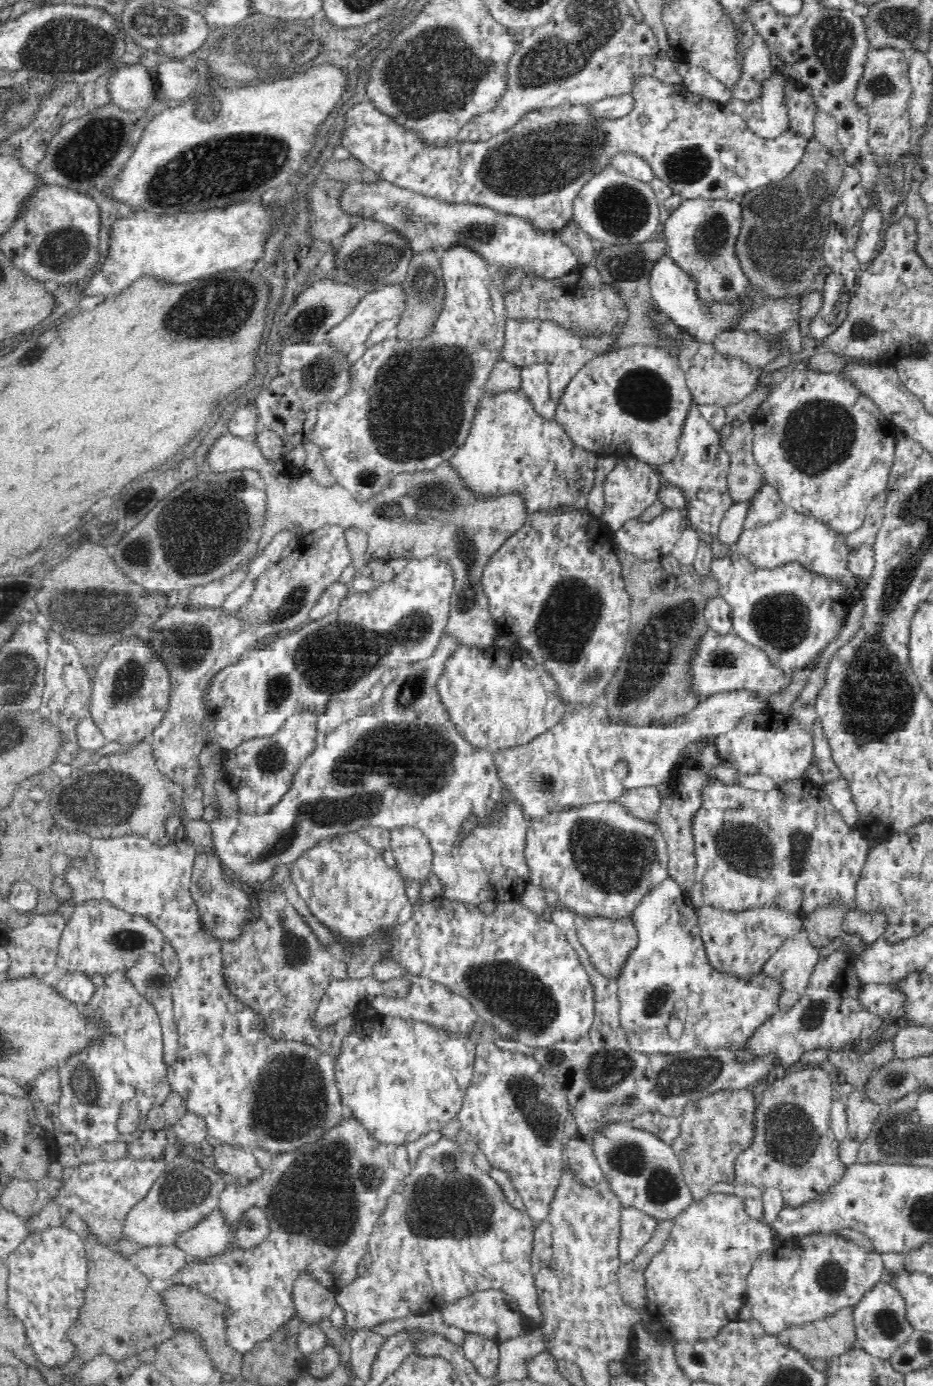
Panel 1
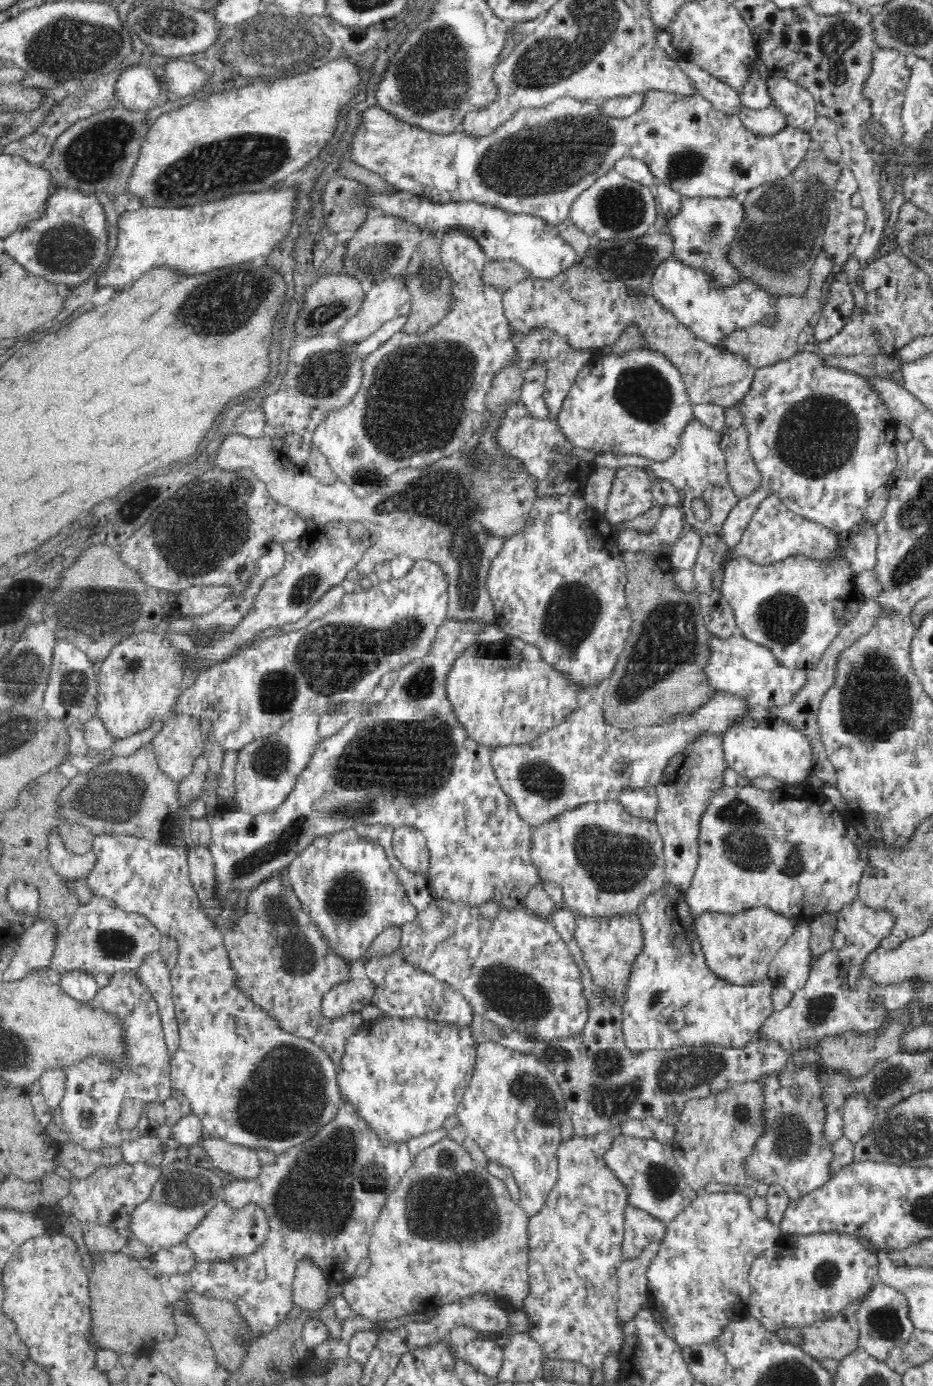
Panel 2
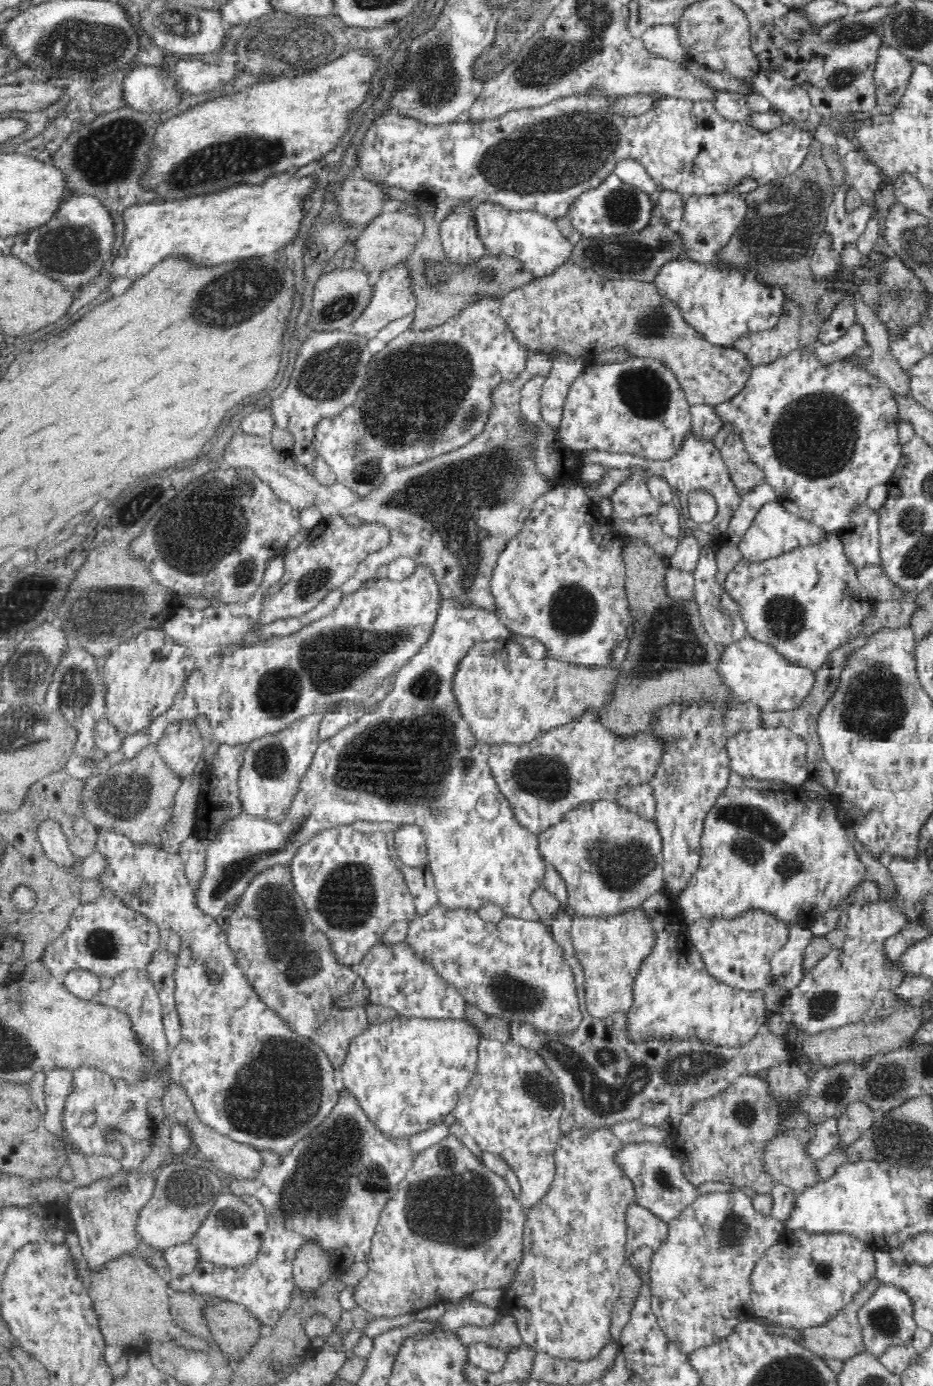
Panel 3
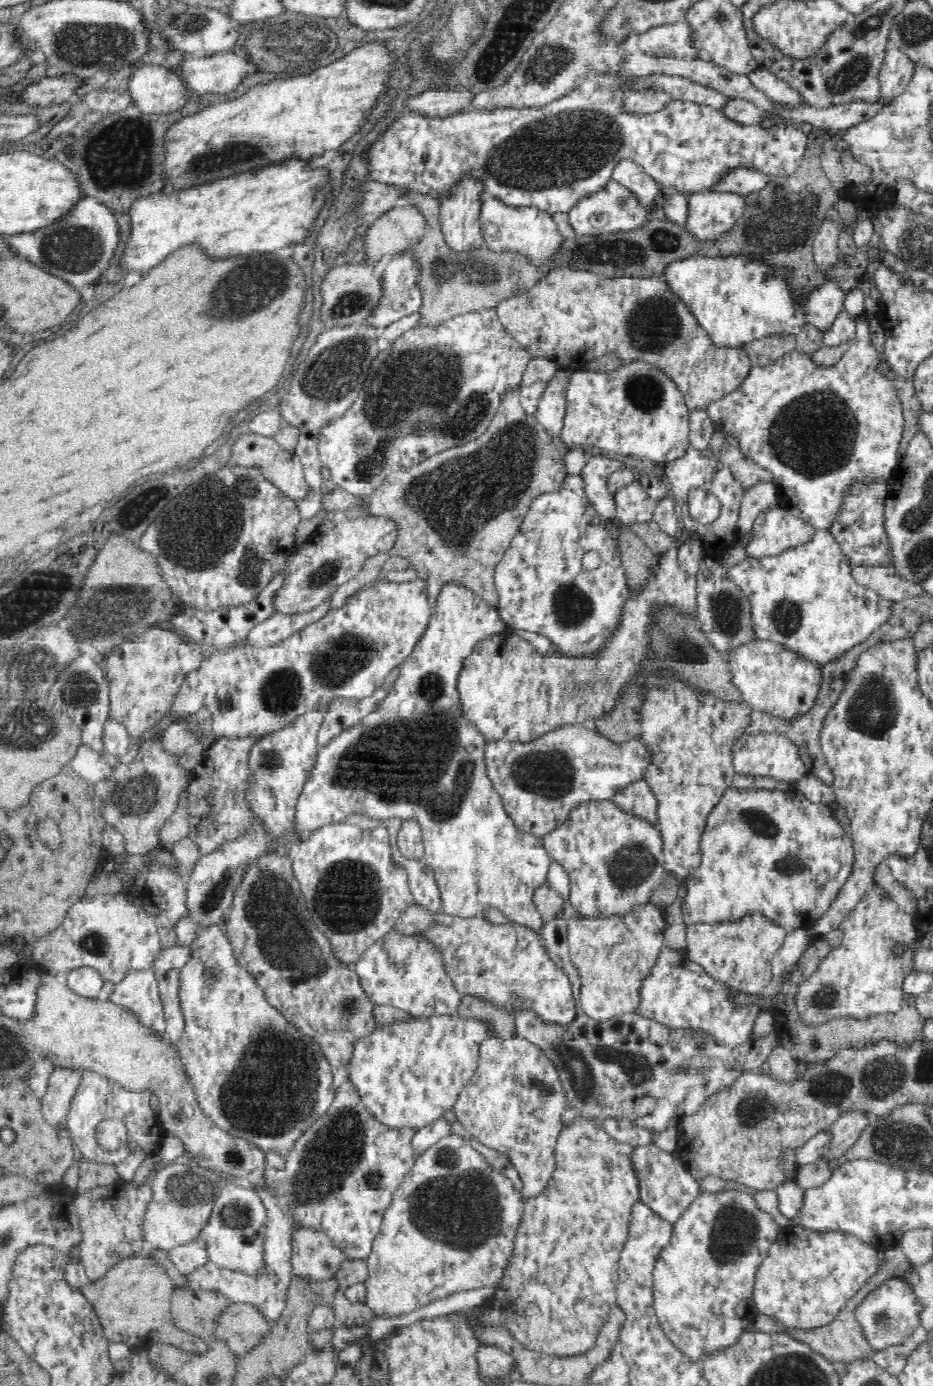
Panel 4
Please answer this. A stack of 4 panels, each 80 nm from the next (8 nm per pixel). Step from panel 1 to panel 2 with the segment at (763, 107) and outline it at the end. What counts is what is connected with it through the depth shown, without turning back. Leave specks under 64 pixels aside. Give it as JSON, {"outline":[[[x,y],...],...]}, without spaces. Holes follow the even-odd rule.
{"outline":[[[774,101],[764,108],[740,106],[737,115],[744,126],[758,136],[774,136],[787,126],[785,114]]]}

